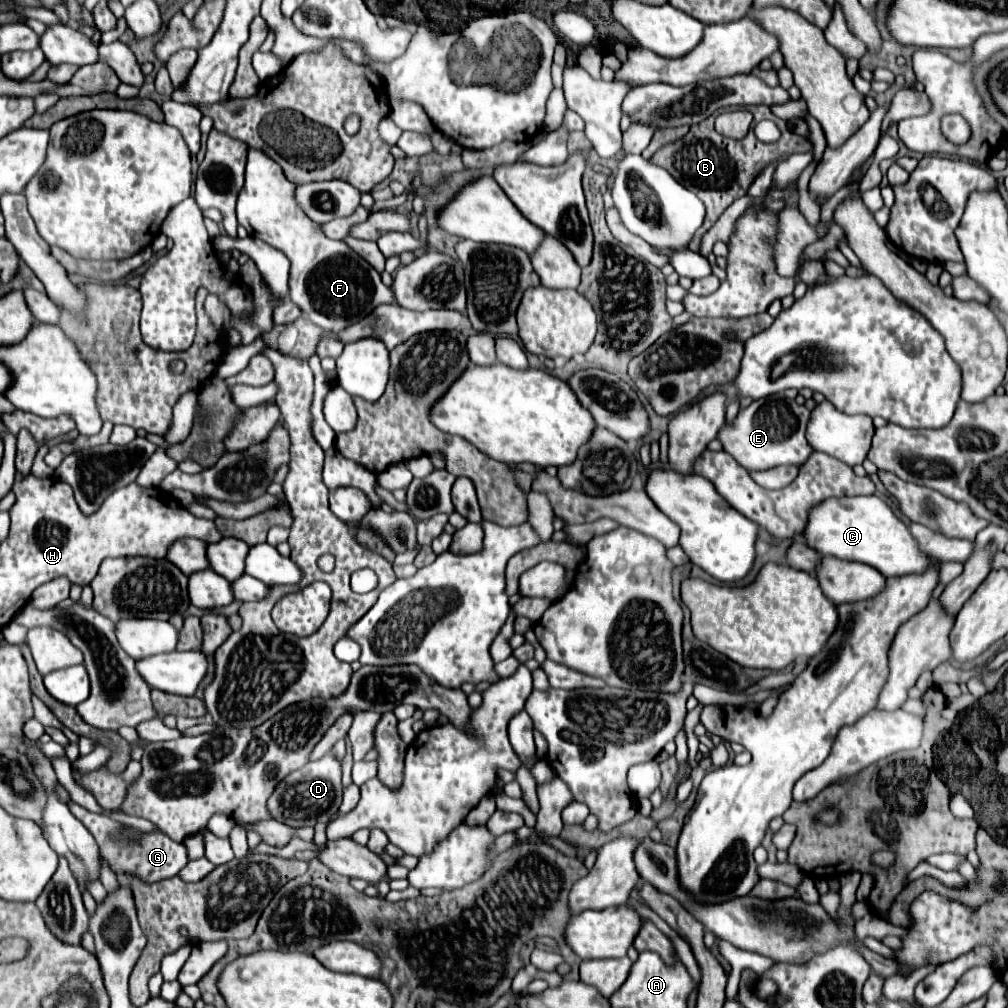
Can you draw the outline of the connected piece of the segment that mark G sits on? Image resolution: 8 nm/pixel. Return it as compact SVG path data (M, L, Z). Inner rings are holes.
M71 802L69 804L69 810L89 828L89 832L95 836L99 848L101 848L101 856L103 860L107 862L107 866L113 870L113 874L131 874L143 882L159 882L159 880L165 880L165 878L173 878L185 864L187 864L187 850L181 842L173 842L167 834L163 834L161 830L153 832L153 834L143 834L141 836L141 844L121 844L121 842L115 842L113 844L113 838L111 834L115 832L115 828L119 830L123 824L107 818L107 816L101 816L101 814L93 814L93 812L87 812L85 808L81 808L79 804Z

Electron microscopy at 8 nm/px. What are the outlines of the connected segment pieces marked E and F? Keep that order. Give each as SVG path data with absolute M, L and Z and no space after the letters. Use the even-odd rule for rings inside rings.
M783 394L753 400L747 408L741 408L733 424L725 424L717 434L723 450L731 454L747 472L769 470L783 464L803 464L811 454L811 446L805 440L805 426L809 410L795 400L787 400Z
M251 148L247 168L245 168L245 186L239 192L239 200L237 200L237 220L247 232L253 232L255 238L261 238L263 242L267 242L287 254L287 258L291 260L291 274L289 274L291 300L303 310L303 316L307 316L311 322L315 322L323 330L339 332L339 330L347 328L349 324L353 324L355 320L365 318L379 304L391 304L395 298L393 298L391 288L387 288L381 282L379 272L367 260L363 260L345 242L329 240L321 232L321 224L309 220L305 216L305 212L301 212L301 208L297 208L295 188L297 186L285 178L281 166L273 158L269 158L261 150Z

